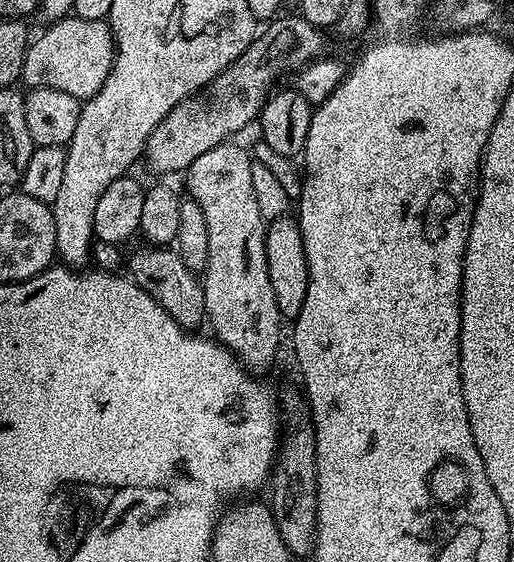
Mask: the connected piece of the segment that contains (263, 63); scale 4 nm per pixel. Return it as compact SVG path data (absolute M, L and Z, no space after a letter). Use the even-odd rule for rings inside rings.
M302 17L283 18L268 22L267 32L264 35L262 32L247 46L241 58L230 63L216 79L211 80L211 96L207 100L192 97L177 104L159 122L147 141L145 163L147 159L148 165L155 171L186 172L191 163L201 157L201 153L209 153L209 149L228 142L242 127L250 123L252 126L258 120L269 92L276 86L274 83L286 71L298 72L300 67L315 62L324 54L324 32L320 28L309 25L309 21Z

